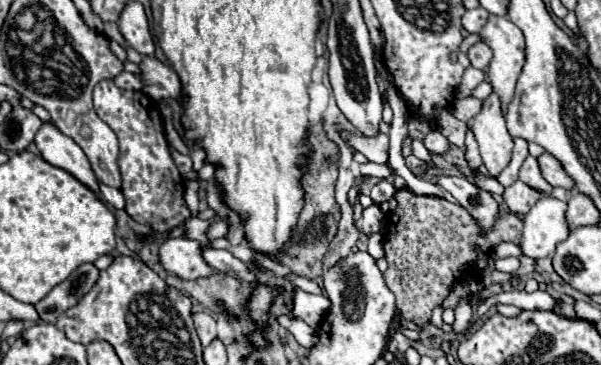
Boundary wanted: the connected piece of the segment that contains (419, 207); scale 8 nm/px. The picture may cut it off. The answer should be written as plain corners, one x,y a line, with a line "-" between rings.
408,189
396,191
394,199
398,201
398,207
388,213
384,221
384,251
388,259
384,281
396,297
396,309
402,319
420,327
430,323
432,309
442,305
454,283
460,281
460,271
474,269
474,243
480,245
482,251
490,253
490,249
500,241
512,241
516,245
520,241
522,221
514,213
500,213
492,229
484,231
478,221
466,213
466,209
448,199
418,197

